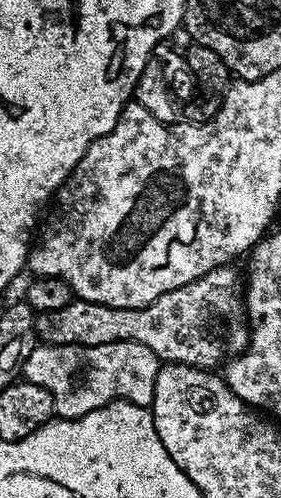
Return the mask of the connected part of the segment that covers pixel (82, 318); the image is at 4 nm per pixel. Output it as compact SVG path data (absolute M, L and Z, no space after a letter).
M234 267L208 271L192 283L160 295L160 299L156 299L144 309L121 309L75 299L68 303L68 307L60 307L60 311L37 314L36 324L39 342L47 345L103 345L117 341L135 341L144 343L148 351L158 356L159 362L171 365L205 363L214 367L217 361L225 362L231 355L244 353L250 347L251 328L244 312L244 289L240 284L240 273L238 277Z

